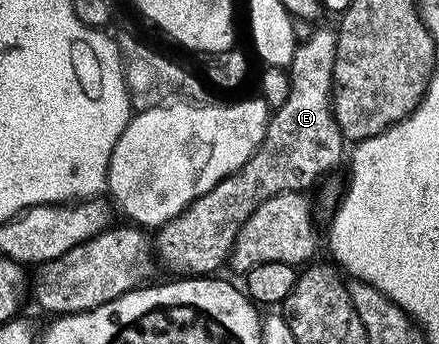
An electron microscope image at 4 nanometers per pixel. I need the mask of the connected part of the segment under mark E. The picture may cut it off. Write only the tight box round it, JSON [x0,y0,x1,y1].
[153,27,345,277]

